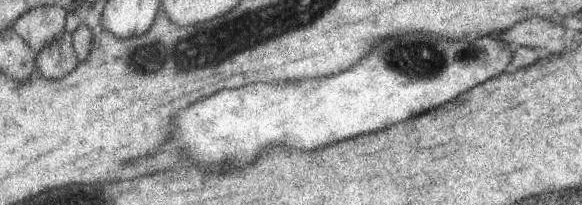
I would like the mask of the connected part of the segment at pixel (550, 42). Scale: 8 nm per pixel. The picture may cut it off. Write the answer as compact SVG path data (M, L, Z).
M530 17L516 23L512 29L497 33L502 41L510 46L524 46L536 49L542 47L550 53L560 53L564 49L564 33L566 27L559 21L544 19L544 17Z

